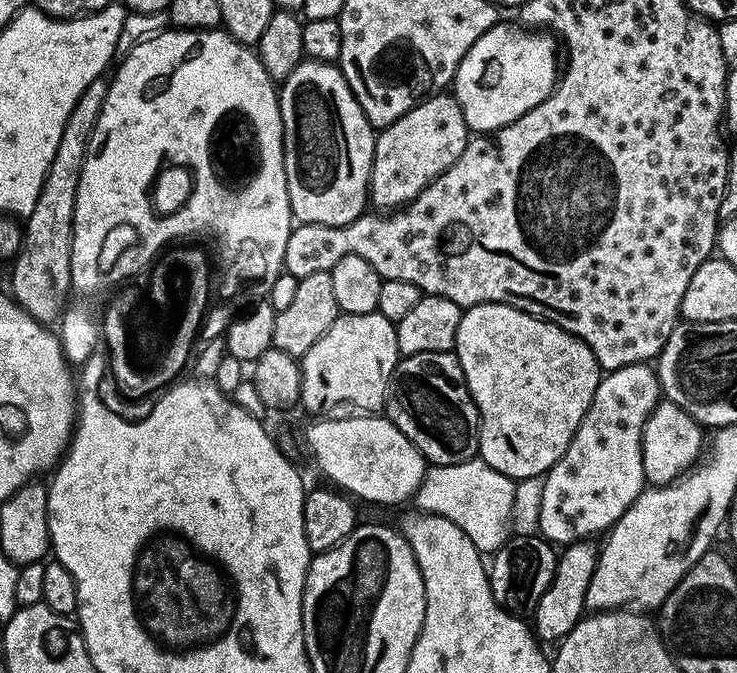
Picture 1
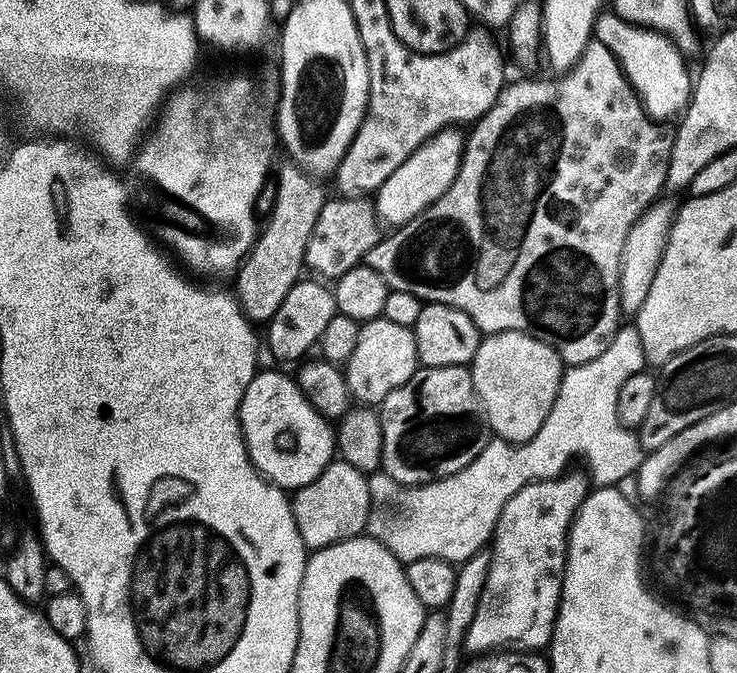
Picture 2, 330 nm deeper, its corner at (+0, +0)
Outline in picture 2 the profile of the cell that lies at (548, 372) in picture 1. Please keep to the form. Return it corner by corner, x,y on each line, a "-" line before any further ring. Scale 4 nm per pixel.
494,332
481,339
470,367
489,429
499,439
509,442
523,442
536,435
560,389
562,361
559,354
543,340
525,332

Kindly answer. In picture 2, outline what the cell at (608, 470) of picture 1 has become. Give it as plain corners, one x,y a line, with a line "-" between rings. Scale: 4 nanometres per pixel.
561,475
559,478
551,480
542,480
535,484
527,484
522,490
514,493
506,502
506,506
500,512
500,518
496,521
496,530
494,533
494,545
496,544
496,553
493,551
490,556
488,566
488,576
484,580
484,586
480,593
480,601
476,607
474,618
468,624
468,631
464,634
462,641
463,647
468,647
472,652
480,652
476,654
488,654
491,648
504,648
507,644
517,644
520,648
544,648
549,647
552,639
552,625
556,622
556,611
560,608
560,586
564,579
564,562
566,559
566,537
569,527
575,517
576,509
584,503
585,496
590,491
590,484
587,479
583,480
580,476

